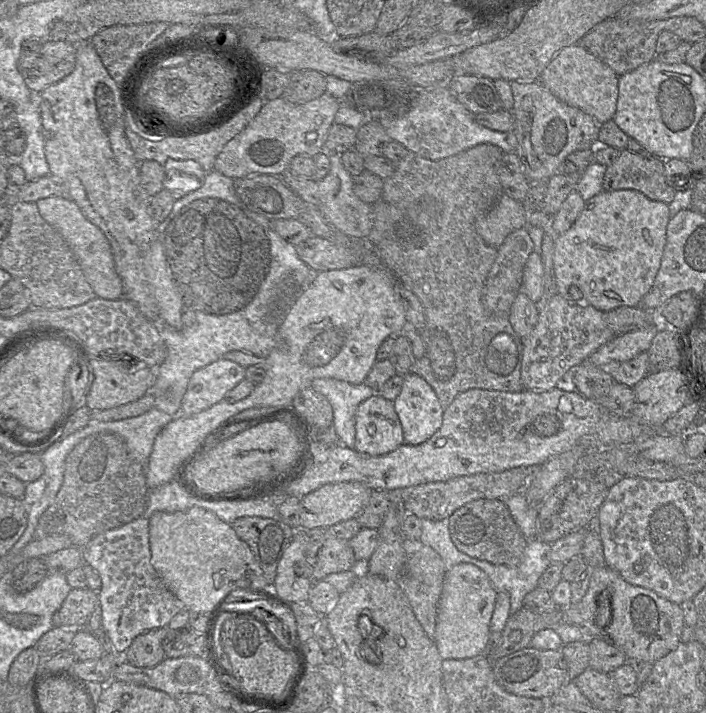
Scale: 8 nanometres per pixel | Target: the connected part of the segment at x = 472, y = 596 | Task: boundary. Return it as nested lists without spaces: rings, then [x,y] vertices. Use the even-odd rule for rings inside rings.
[[[459,563],[446,571],[434,634],[442,659],[464,659],[484,653],[496,594],[488,576],[473,564]]]

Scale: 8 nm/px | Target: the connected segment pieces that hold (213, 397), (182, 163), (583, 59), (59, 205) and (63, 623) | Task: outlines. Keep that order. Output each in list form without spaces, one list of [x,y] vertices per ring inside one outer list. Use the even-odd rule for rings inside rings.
[[[222,357],[195,371],[183,396],[180,416],[192,416],[223,401],[226,393],[245,379],[245,370],[236,362]]]
[[[169,159],[163,165],[163,169],[163,188],[175,200],[199,189],[203,185],[207,173],[194,160]]]
[[[580,45],[561,49],[537,79],[560,101],[591,115],[598,124],[613,119],[618,98],[619,76]]]
[[[51,196],[39,199],[36,205],[43,220],[69,245],[96,295],[106,300],[124,297],[122,280],[116,271],[109,241],[104,233],[82,214],[76,203],[70,198]]]
[[[89,588],[71,589],[61,607],[53,614],[54,627],[67,629],[82,629],[99,605],[97,592]]]

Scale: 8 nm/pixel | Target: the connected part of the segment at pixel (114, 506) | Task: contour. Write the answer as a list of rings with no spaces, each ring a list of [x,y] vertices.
[[[111,432],[89,435],[66,457],[62,487],[54,502],[41,515],[34,539],[67,535],[73,546],[82,549],[98,534],[142,517],[147,498],[144,469],[131,458],[125,441]]]

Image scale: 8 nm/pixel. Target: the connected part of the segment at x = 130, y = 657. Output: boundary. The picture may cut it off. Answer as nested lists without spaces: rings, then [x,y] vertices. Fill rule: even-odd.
[[[167,627],[151,629],[134,638],[128,650],[123,654],[124,661],[137,667],[154,667],[166,656],[162,646],[167,636]]]

